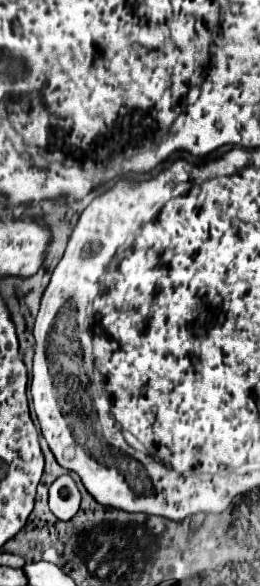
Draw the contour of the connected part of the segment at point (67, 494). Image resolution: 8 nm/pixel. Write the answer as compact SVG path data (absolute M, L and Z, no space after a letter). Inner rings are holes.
M68 473L60 475L50 485L50 511L58 519L68 521L78 513L78 507L80 507L80 491L74 479Z

